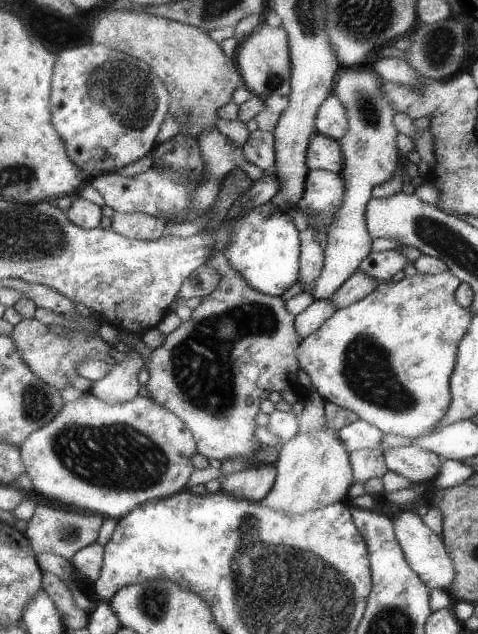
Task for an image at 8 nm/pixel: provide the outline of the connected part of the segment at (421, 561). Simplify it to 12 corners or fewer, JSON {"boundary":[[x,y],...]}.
{"boundary":[[411,510],[394,520],[408,562],[433,589],[455,582],[442,535]]}

